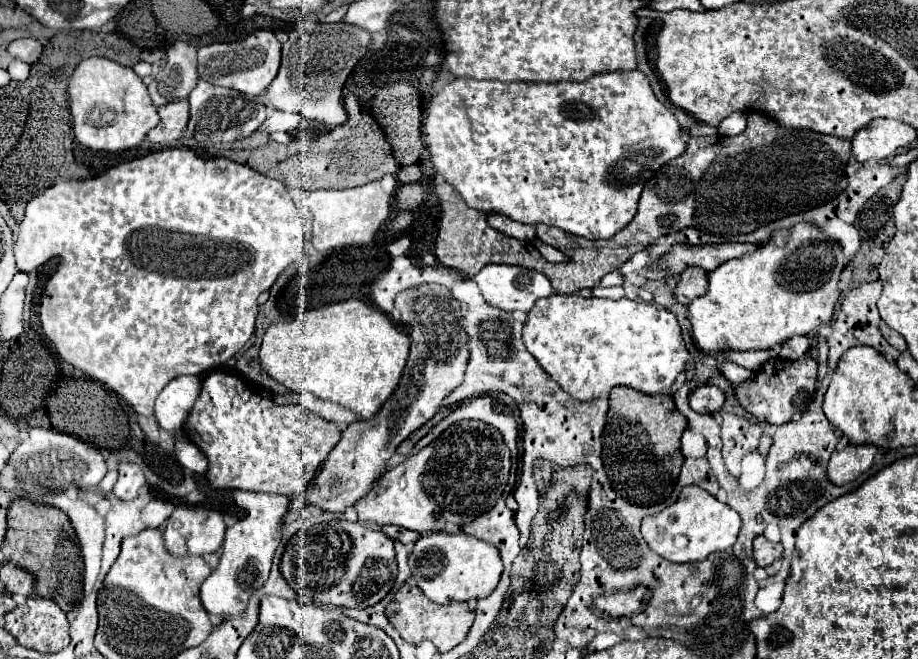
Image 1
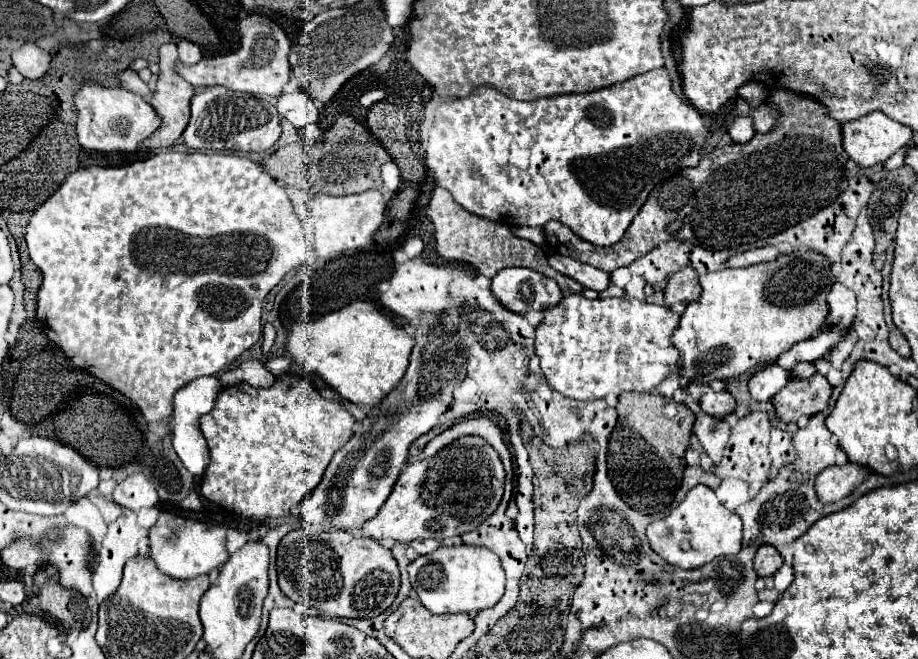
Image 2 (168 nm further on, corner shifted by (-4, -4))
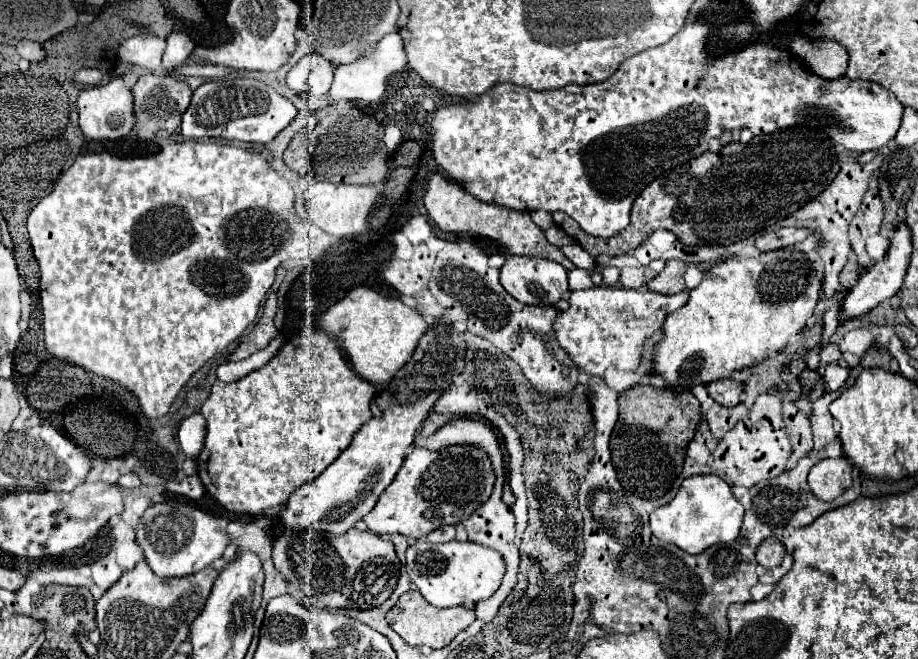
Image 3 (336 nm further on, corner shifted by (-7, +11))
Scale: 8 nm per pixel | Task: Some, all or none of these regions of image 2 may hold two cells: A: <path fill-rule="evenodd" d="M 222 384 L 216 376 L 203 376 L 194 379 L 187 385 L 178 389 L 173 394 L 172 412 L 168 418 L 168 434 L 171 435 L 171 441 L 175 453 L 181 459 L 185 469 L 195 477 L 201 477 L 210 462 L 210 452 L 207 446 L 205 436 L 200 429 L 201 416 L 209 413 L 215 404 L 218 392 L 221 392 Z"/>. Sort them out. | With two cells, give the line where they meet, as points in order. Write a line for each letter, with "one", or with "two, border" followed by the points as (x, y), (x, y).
A: one

